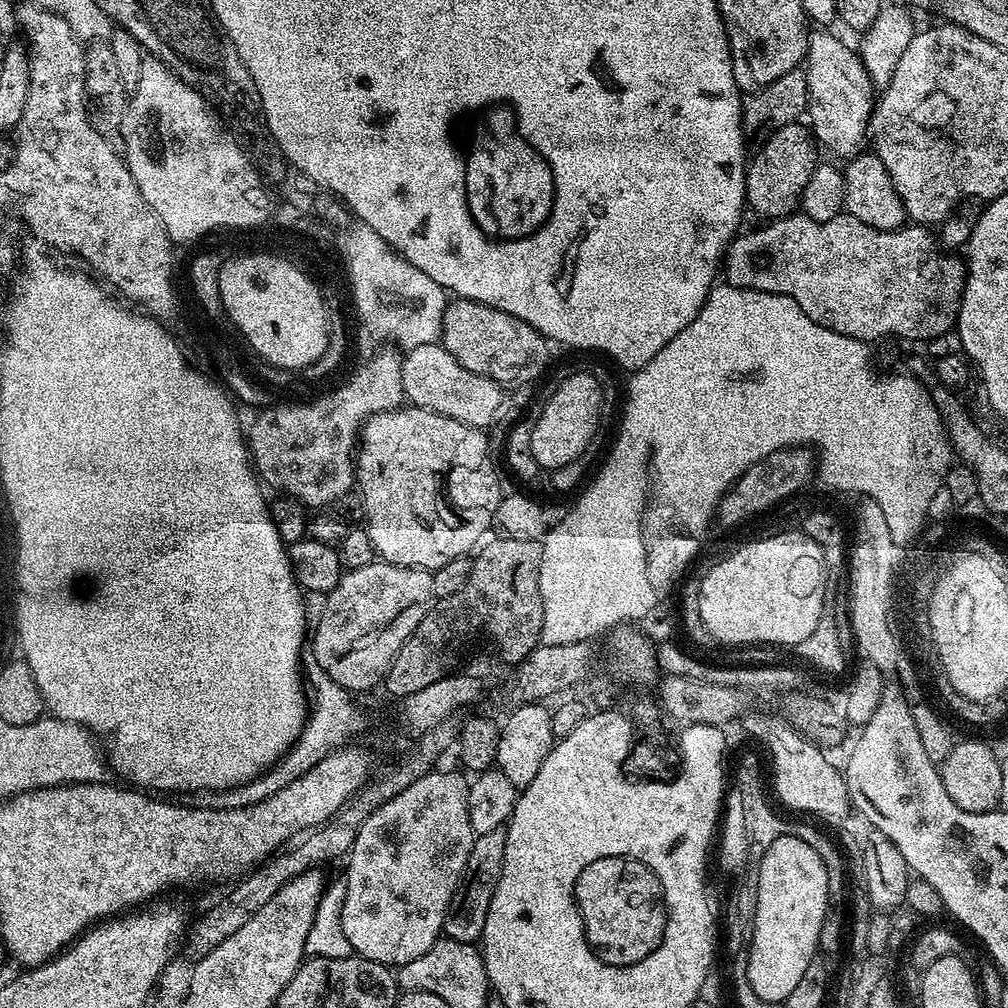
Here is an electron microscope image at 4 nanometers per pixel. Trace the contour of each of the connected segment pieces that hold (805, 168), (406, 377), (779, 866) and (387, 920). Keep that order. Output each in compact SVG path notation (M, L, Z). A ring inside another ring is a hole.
M803 123L777 127L772 137L760 148L756 157L751 157L746 168L744 186L746 204L765 221L781 220L783 216L791 216L800 208L800 199L806 190L806 182L810 182L810 174L814 174L818 163L816 148L818 141Z
M427 344L426 346L414 346L403 353L400 365L402 366L402 390L405 401L411 407L425 408L442 414L446 418L454 418L454 422L462 422L471 428L491 429L491 424L495 422L496 415L500 412L500 403L504 396L501 385L491 380L488 376L474 374L474 370L466 370L452 354L446 350L443 344Z
M784 836L766 849L759 864L756 926L748 949L748 978L754 994L766 1002L782 1002L804 983L810 960L818 954L819 934L828 912L827 874L822 859L802 838Z
M433 770L418 778L418 782L410 782L402 794L374 810L358 830L352 851L346 857L348 873L343 877L346 898L340 915L355 955L379 964L399 966L422 958L441 939L448 907L470 858L474 833L470 826L469 781L456 772L440 771Z

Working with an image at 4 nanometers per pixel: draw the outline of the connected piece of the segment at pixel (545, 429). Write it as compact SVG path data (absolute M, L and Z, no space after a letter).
M588 372L568 376L552 392L552 397L541 407L541 416L532 424L530 450L546 470L561 468L585 455L600 428L600 403L604 396L600 384Z

